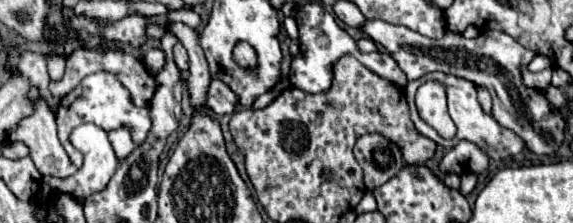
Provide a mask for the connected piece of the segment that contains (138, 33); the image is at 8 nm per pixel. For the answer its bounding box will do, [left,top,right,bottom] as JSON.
[104,16,146,48]

